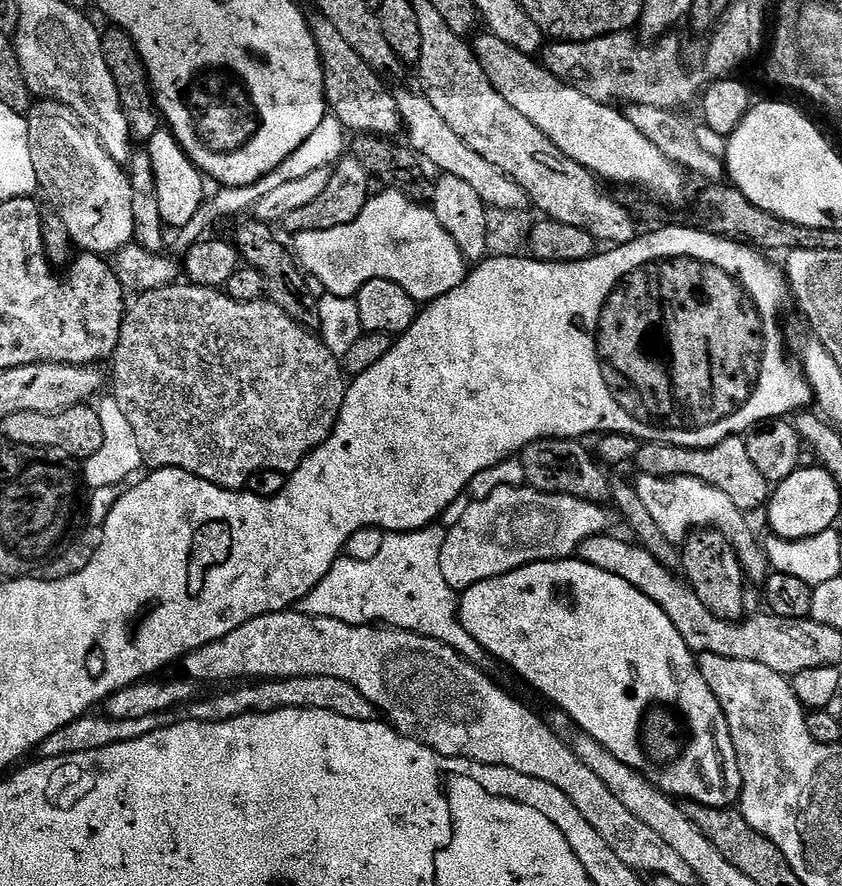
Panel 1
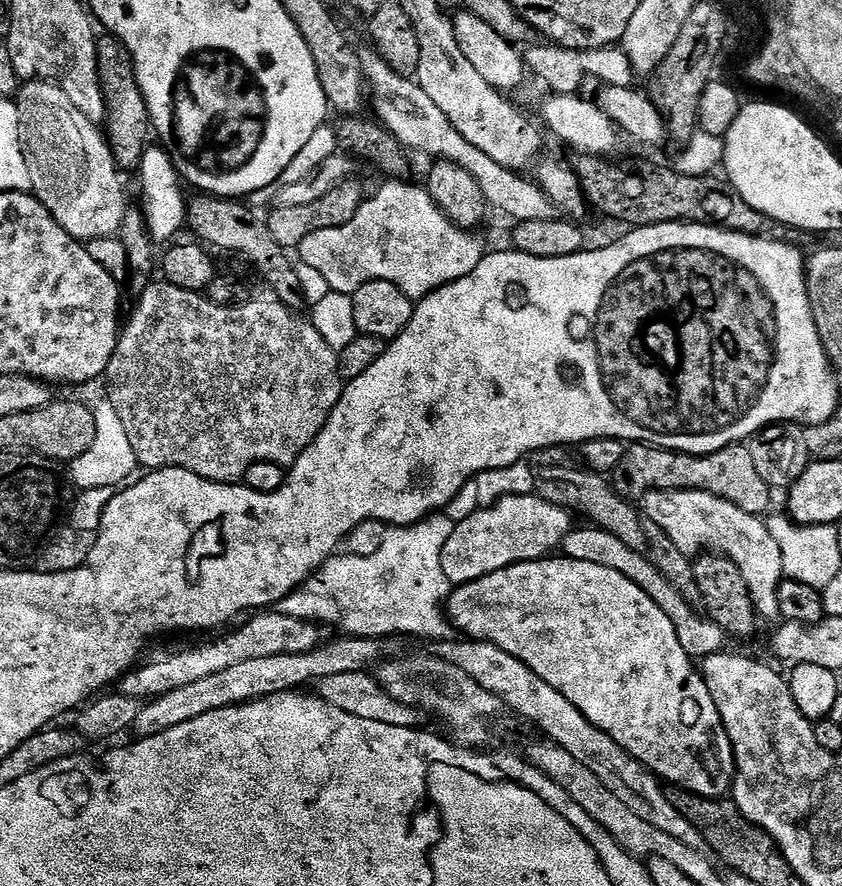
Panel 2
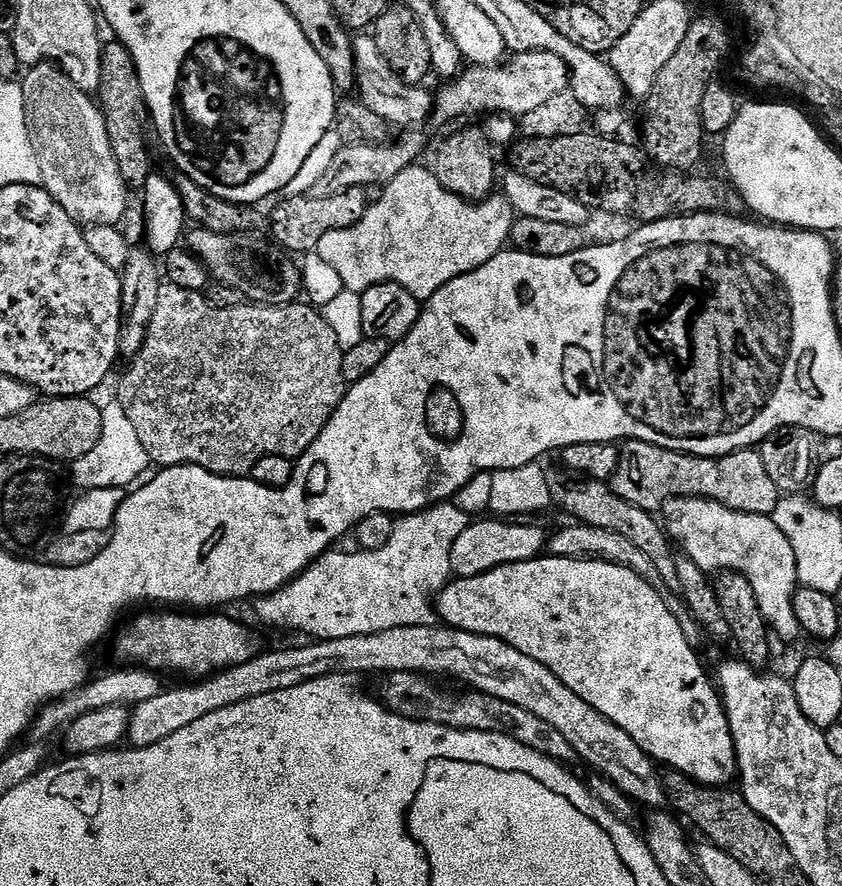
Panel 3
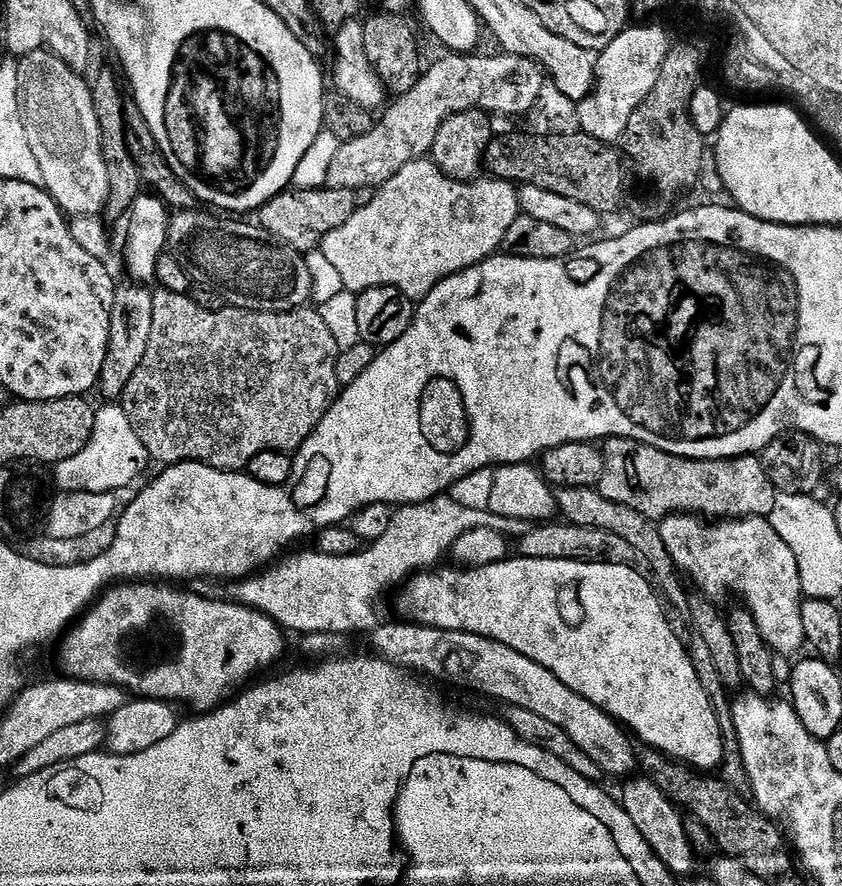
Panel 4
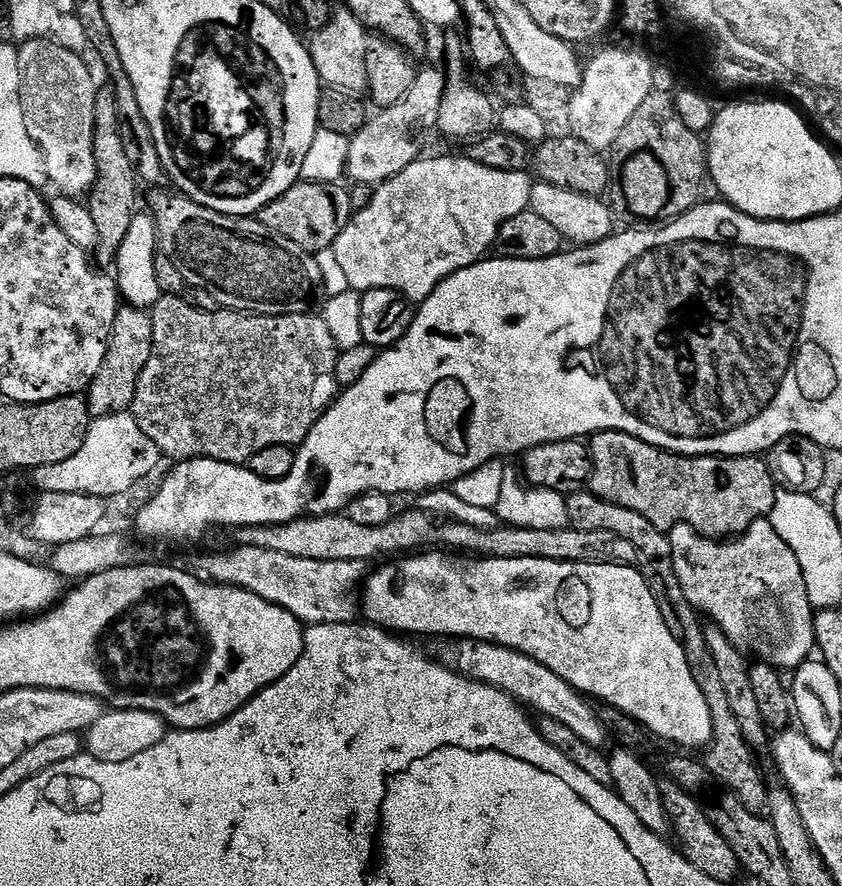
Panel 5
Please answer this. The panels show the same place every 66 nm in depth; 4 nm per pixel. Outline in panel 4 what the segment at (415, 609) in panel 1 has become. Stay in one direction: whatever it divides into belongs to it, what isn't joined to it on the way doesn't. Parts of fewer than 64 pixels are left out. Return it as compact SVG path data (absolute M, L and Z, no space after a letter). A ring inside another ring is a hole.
M448 494L436 496L426 502L397 507L386 534L371 541L365 552L357 550L349 556L327 556L325 552L313 550L300 552L297 556L285 555L284 561L273 562L263 570L233 583L236 585L232 588L231 599L268 616L289 633L301 632L304 638L335 638L348 636L351 632L368 634L377 627L376 611L380 608L380 599L392 587L395 589L409 579L410 572L399 568L399 564L403 556L411 554L412 547L421 548L428 555L423 567L432 570L443 561L440 559L446 556L453 542L470 530L490 529L519 540L532 532L533 527L528 520L498 516L488 509L462 506Z

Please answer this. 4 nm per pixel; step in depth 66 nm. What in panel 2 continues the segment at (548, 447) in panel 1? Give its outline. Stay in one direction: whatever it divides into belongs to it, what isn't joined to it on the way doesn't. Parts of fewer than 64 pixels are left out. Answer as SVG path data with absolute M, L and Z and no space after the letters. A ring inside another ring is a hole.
M546 466L536 476L535 493L544 501L554 502L570 510L584 514L595 527L602 528L616 538L621 539L636 553L647 553L647 540L640 524L640 516L634 512L631 501L621 496L611 481L601 473L588 468L570 468L568 466Z

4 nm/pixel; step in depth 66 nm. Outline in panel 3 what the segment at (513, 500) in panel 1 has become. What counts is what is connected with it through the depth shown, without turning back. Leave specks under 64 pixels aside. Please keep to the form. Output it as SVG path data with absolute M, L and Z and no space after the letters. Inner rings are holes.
M504 518L489 519L470 523L448 548L448 566L453 577L477 576L507 564L535 561L545 549L546 532L538 525L509 522Z

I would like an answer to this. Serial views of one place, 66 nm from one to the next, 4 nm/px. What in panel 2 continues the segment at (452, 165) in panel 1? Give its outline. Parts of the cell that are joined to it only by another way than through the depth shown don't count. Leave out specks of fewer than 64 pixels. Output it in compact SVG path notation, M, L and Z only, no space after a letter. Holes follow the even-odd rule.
M369 45L360 46L357 49L357 56L371 96L370 106L371 108L373 106L375 112L373 115L392 136L398 138L405 149L418 150L434 156L433 159L447 160L465 169L480 186L487 205L491 209L496 208L510 216L514 222L557 219L557 208L553 206L549 196L539 188L535 181L512 172L509 168L499 166L498 162L487 157L482 153L482 150L471 146L470 142L462 138L458 130L446 118L444 112L424 93L416 81L390 70L389 64Z

